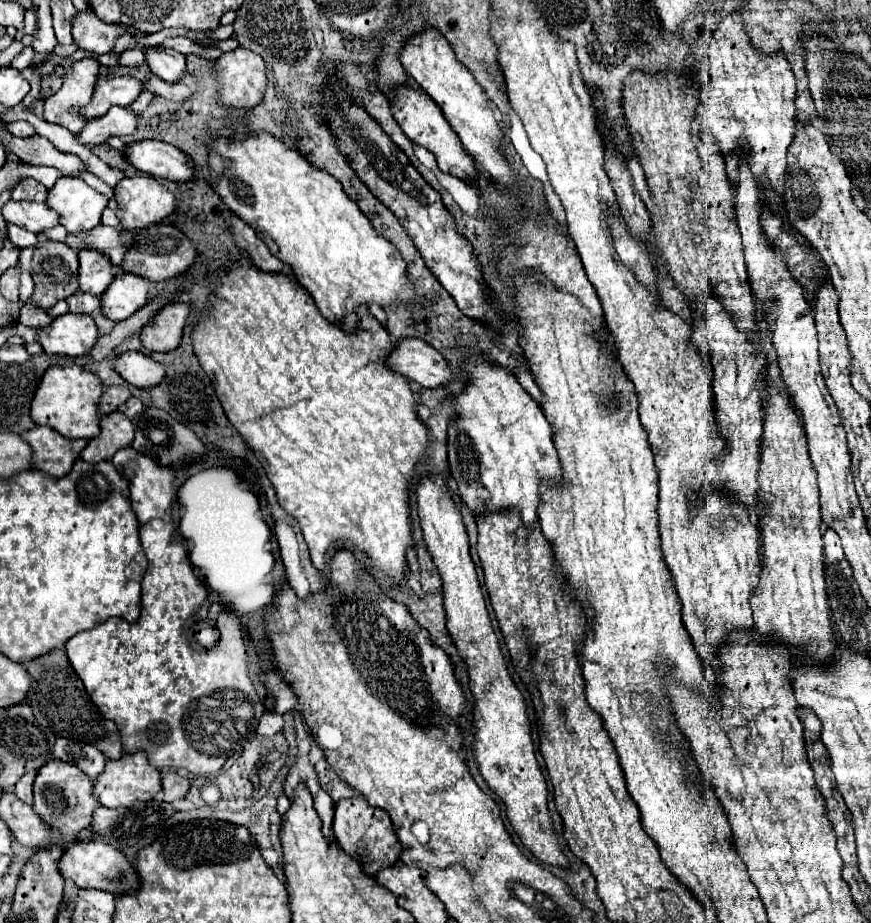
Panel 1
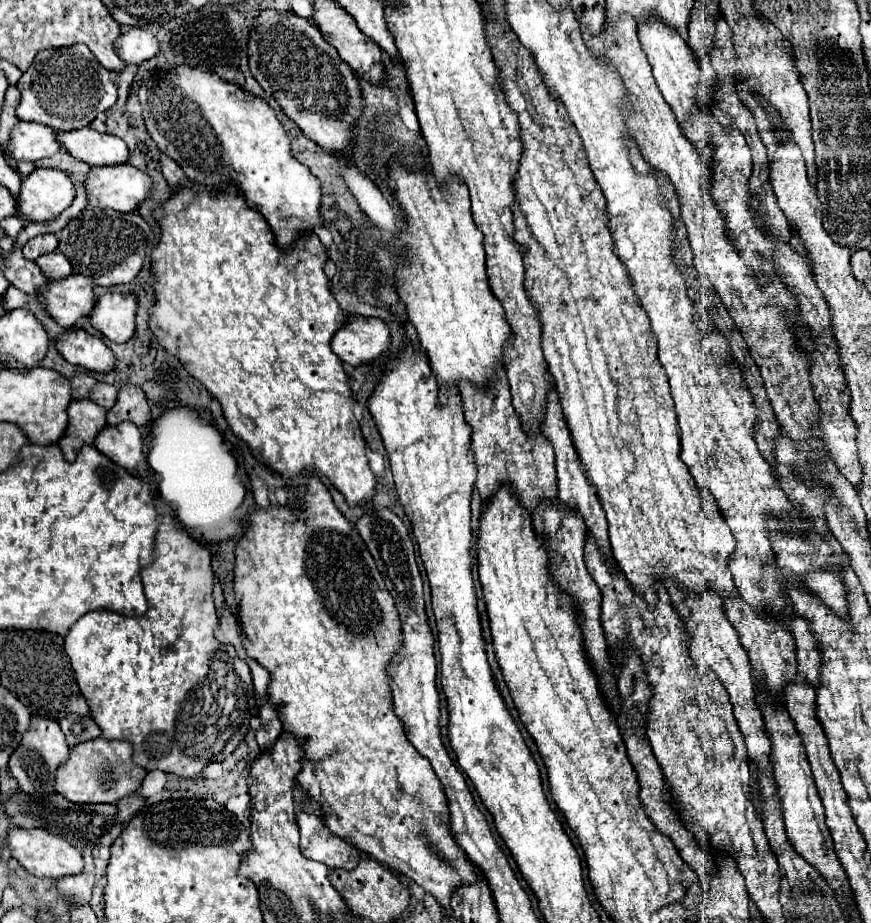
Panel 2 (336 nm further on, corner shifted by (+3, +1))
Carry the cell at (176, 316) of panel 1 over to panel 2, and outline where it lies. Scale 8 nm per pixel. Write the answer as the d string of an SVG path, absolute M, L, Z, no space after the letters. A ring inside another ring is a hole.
M107 292L89 312L89 322L111 342L127 342L135 334L137 298L133 294Z

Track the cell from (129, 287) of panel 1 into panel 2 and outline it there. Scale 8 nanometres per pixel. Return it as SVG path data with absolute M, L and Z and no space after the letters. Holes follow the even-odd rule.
M73 274L65 280L55 280L45 288L45 292L37 292L39 306L63 328L71 328L79 318L87 316L97 298L93 294L93 280L89 276Z

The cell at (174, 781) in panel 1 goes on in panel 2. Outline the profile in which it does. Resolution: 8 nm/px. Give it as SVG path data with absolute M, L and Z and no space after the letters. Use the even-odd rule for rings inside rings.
M135 794L119 800L119 802L117 802L117 822L119 822L119 824L129 822L129 818L131 818L135 812L139 812L143 806L145 806L145 800L143 800L141 796L135 796Z

